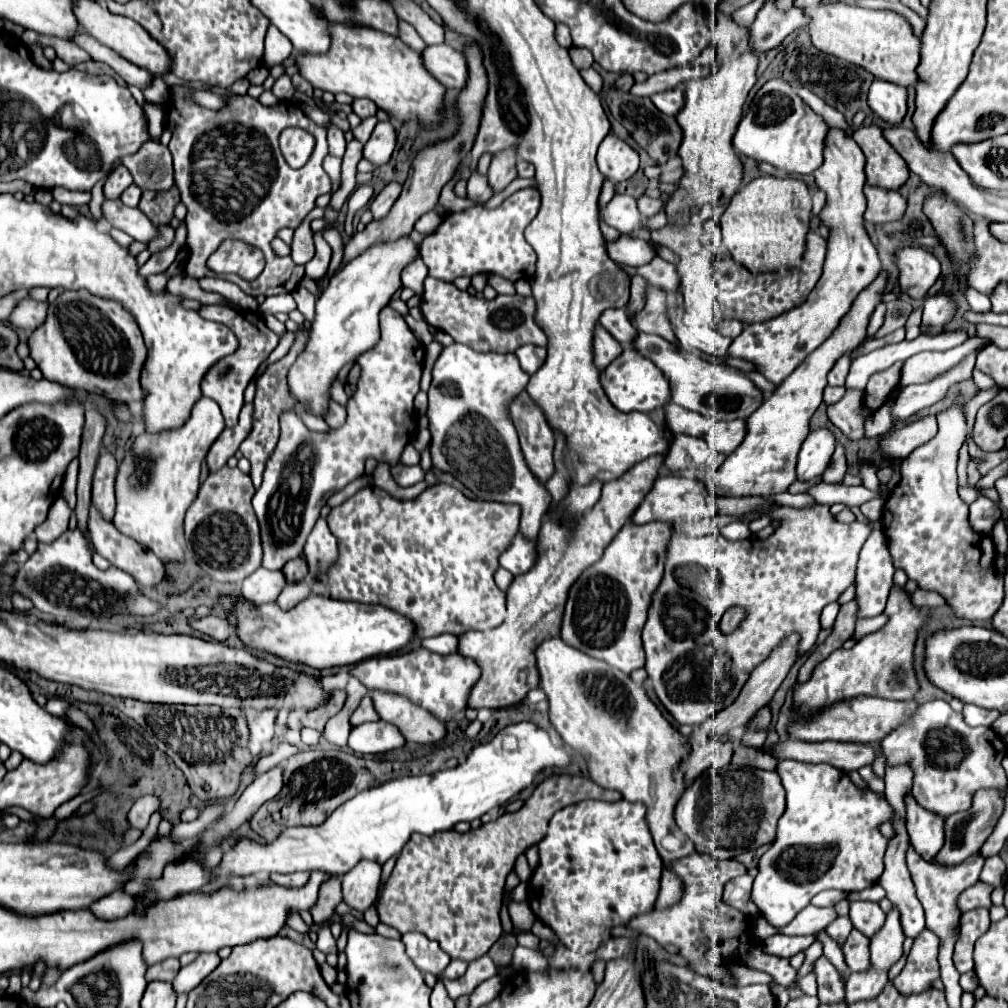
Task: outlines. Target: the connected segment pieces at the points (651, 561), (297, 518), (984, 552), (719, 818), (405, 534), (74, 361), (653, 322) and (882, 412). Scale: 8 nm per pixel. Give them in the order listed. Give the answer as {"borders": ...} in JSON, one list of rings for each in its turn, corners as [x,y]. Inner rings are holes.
{"borders":[[[[624,524],[624,528],[606,546],[604,556],[586,568],[572,584],[562,618],[562,640],[626,674],[642,668],[644,650],[640,632],[646,622],[650,596],[662,580],[664,548],[670,536],[670,524]]],[[[388,306],[380,312],[380,330],[380,342],[358,358],[362,376],[356,394],[348,400],[348,418],[342,428],[316,434],[310,432],[294,412],[280,416],[282,434],[278,446],[266,464],[262,486],[252,498],[260,524],[262,566],[266,570],[280,570],[286,562],[302,554],[306,536],[318,520],[326,498],[362,476],[366,458],[372,456],[378,458],[378,462],[398,464],[402,448],[410,440],[410,434],[416,432],[414,396],[420,390],[424,346],[404,318]]],[[[960,398],[948,410],[940,412],[936,416],[938,434],[902,460],[902,480],[890,492],[882,520],[896,568],[902,568],[920,588],[940,592],[956,616],[990,620],[1004,600],[1004,580],[992,566],[996,556],[994,542],[970,528],[968,506],[958,496],[956,462],[970,432],[964,408],[966,400]]],[[[722,768],[722,770],[706,770],[698,780],[694,780],[682,794],[682,798],[676,804],[674,818],[678,828],[694,842],[698,852],[708,852],[714,858],[734,858],[742,852],[754,850],[758,846],[770,844],[776,836],[776,822],[784,814],[786,808],[786,796],[780,782],[780,776],[776,772],[766,772],[758,768]]],[[[448,484],[426,488],[412,500],[394,498],[378,486],[364,486],[344,504],[332,508],[326,520],[340,546],[340,558],[328,572],[332,598],[382,604],[410,616],[420,638],[440,634],[458,636],[468,630],[488,630],[502,624],[506,600],[504,592],[494,584],[494,572],[500,552],[518,532],[520,506],[472,500]]],[[[86,290],[62,292],[50,304],[46,322],[36,332],[32,332],[28,344],[30,344],[30,356],[34,358],[46,380],[58,382],[72,390],[86,390],[90,394],[96,392],[116,402],[142,402],[144,396],[148,394],[140,384],[140,374],[146,364],[146,346],[140,328],[136,320],[130,316],[130,312],[126,312],[120,304],[112,300],[102,300]]],[[[648,286],[646,306],[644,306],[644,310],[636,318],[632,318],[632,322],[634,322],[634,326],[638,330],[648,332],[648,334],[658,334],[658,336],[666,338],[668,342],[680,346],[676,336],[674,336],[672,324],[666,318],[666,300],[668,300],[668,294],[664,290]]],[[[890,396],[888,402],[886,402],[878,412],[874,412],[874,414],[866,420],[866,438],[876,438],[876,436],[880,436],[880,434],[886,434],[886,432],[892,428],[890,408],[894,406],[894,398],[896,398],[896,396]]]]}

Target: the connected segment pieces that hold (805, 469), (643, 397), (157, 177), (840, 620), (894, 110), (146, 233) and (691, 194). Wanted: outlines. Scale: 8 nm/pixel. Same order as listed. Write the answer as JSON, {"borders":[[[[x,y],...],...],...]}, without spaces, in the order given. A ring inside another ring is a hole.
{"borders":[[[[828,428],[810,432],[798,454],[798,480],[810,480],[822,474],[834,454],[834,444],[836,438]]],[[[626,346],[624,352],[606,370],[602,370],[602,376],[600,376],[606,396],[622,412],[634,412],[634,410],[652,412],[666,406],[672,396],[670,380],[666,380],[662,370],[650,358],[642,358],[640,354],[642,352],[638,352],[634,346],[632,348]]],[[[160,142],[144,144],[136,154],[122,158],[122,164],[130,170],[134,184],[142,190],[170,190],[174,186],[172,156],[168,146]]],[[[850,600],[840,606],[840,614],[836,618],[836,624],[832,628],[832,634],[806,658],[806,662],[800,668],[798,682],[806,682],[812,674],[812,668],[820,664],[824,658],[828,658],[836,648],[840,648],[848,638],[854,636],[854,626],[856,626],[856,616],[858,616],[858,602]]],[[[874,80],[868,94],[868,106],[886,124],[902,124],[908,112],[908,92],[904,86],[896,86],[884,80]]],[[[104,200],[102,212],[114,228],[126,232],[138,242],[150,244],[160,236],[160,228],[152,224],[144,212],[140,212],[138,208],[128,208],[120,200]]],[[[718,12],[718,20],[716,26],[712,30],[712,43],[716,47],[716,62],[720,64],[716,72],[712,72],[710,76],[702,76],[702,78],[692,78],[686,80],[686,104],[684,108],[678,112],[676,120],[684,130],[684,140],[682,146],[678,150],[678,156],[682,158],[682,166],[684,166],[684,176],[678,182],[678,192],[672,194],[670,202],[666,204],[666,214],[670,224],[678,224],[686,220],[686,214],[690,208],[702,206],[702,204],[728,204],[730,198],[736,192],[736,186],[742,180],[742,164],[732,148],[732,136],[736,132],[736,126],[740,122],[742,116],[742,104],[750,92],[750,88],[756,82],[756,68],[758,68],[758,52],[754,52],[754,48],[750,46],[750,30],[746,26],[736,24],[728,14]]]]}

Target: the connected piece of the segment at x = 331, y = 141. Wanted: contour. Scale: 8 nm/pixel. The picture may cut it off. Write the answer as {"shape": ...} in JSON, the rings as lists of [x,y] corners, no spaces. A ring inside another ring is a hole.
{"shape":[[[326,122],[322,124],[328,132],[328,146],[330,146],[330,154],[332,156],[344,156],[344,148],[346,148],[346,140],[344,140],[344,132],[332,124],[332,122]]]}

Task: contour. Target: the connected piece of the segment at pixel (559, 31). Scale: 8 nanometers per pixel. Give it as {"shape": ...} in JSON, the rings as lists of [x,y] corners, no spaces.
{"shape":[[[556,24],[556,42],[558,42],[562,48],[570,48],[570,46],[572,46],[570,30],[568,30],[564,24]]]}

